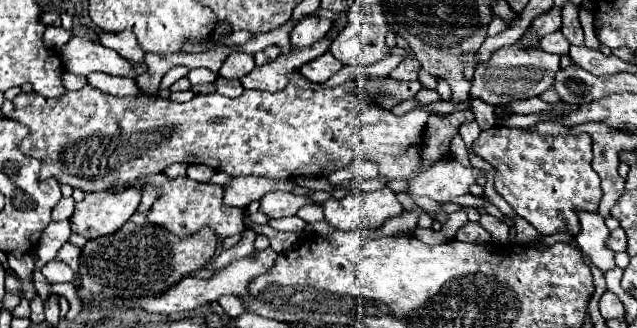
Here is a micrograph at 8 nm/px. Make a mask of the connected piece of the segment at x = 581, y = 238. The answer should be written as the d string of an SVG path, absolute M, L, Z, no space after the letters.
M577 210L577 216L583 230L575 240L581 246L581 250L589 254L589 258L601 272L615 268L613 252L605 248L605 240L609 236L609 228L605 226L605 220L599 214L585 212L585 210Z

